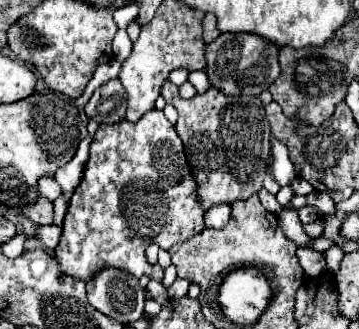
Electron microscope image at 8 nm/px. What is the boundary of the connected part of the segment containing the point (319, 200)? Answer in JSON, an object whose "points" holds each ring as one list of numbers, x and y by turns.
{"points":[[313,190,309,196,307,196,307,204,309,206,315,206,315,208,319,208,323,214,329,214,329,212,333,212,333,208,335,208,335,204,333,204,333,200,331,200,331,196,329,194,325,194,325,192,317,192,317,190]]}

